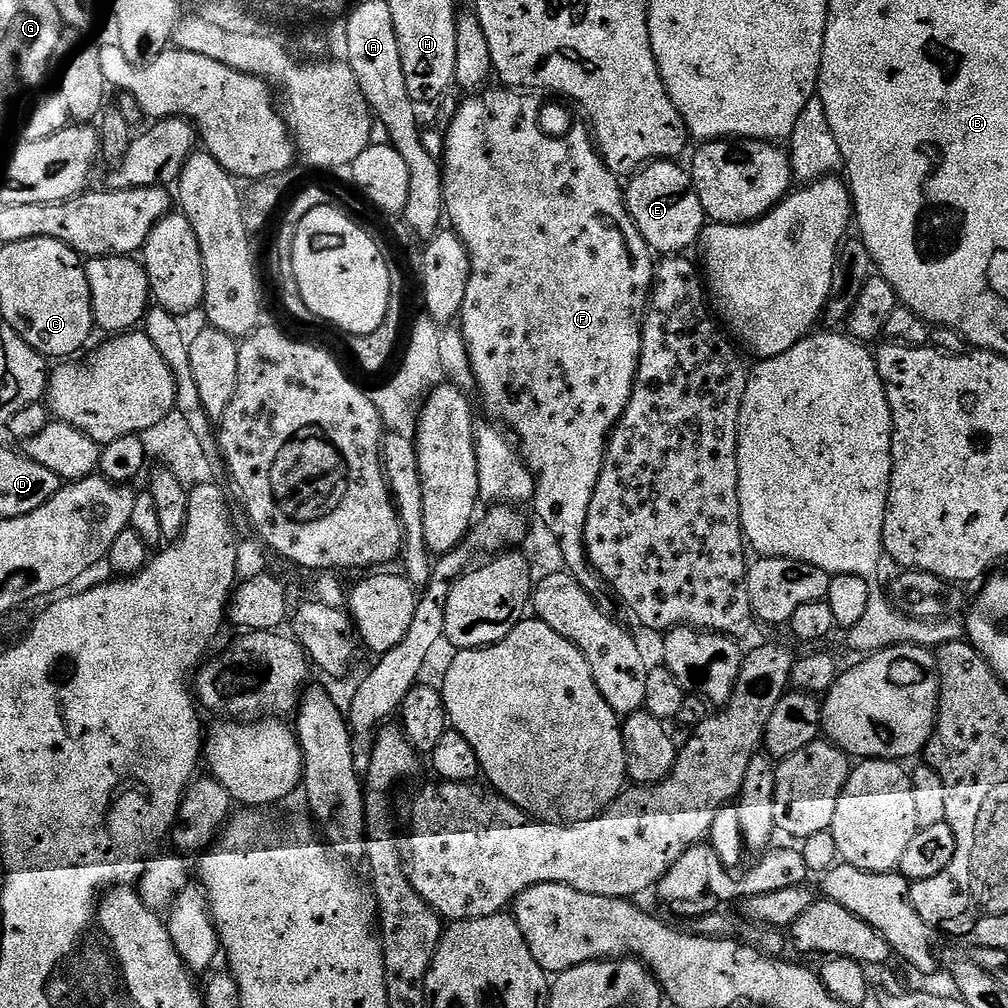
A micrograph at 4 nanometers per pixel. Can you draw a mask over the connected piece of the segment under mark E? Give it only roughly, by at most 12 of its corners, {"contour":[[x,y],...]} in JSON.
{"contour":[[654,160],[624,188],[653,253],[687,253],[706,223],[691,175]]}

